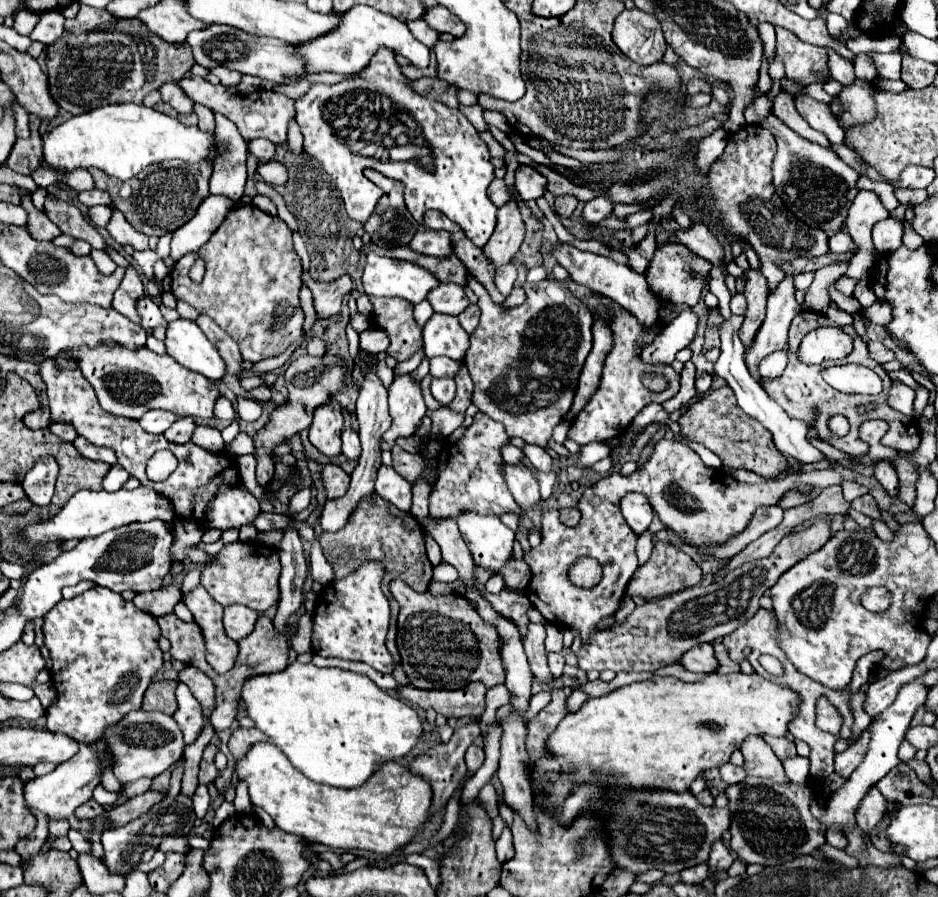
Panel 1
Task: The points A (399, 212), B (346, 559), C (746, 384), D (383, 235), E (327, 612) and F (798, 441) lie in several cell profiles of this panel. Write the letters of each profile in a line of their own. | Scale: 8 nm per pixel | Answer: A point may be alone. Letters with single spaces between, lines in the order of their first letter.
A D
B
C F
E

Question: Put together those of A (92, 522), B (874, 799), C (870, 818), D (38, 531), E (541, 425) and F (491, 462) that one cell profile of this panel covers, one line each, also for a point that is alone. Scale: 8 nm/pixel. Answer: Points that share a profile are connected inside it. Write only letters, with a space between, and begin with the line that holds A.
A D
B C
E
F

